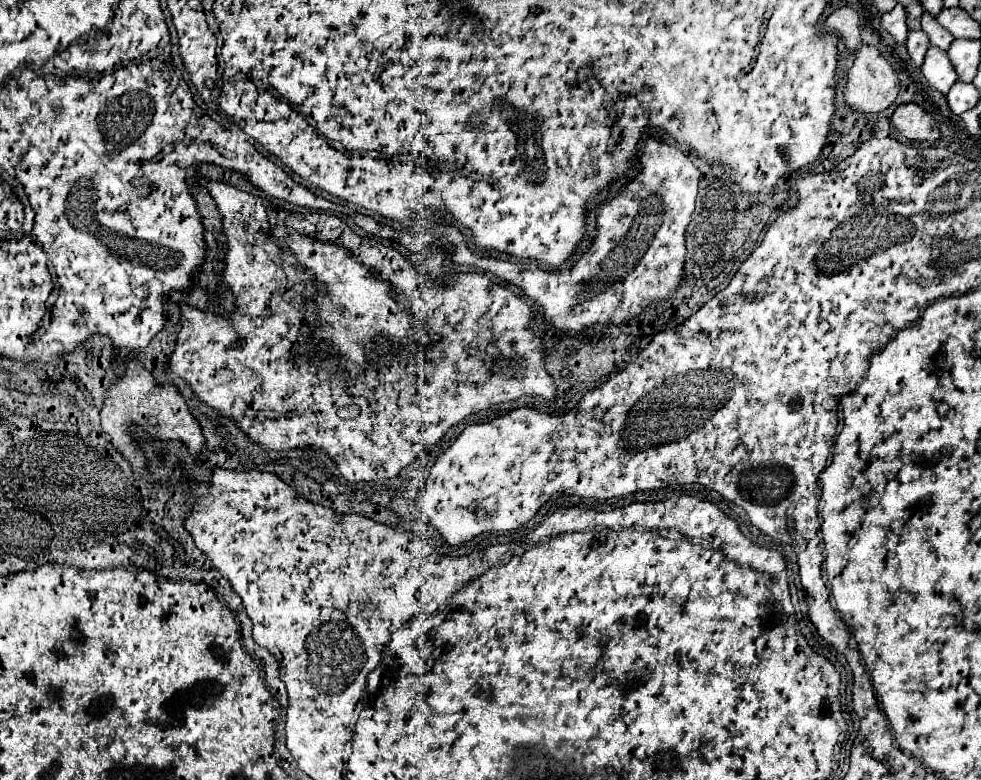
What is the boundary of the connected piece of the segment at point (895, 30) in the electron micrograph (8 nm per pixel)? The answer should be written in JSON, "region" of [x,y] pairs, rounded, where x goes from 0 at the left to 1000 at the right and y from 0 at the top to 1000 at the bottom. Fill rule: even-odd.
{"region":[[[913,5],[909,15],[899,18],[899,36],[905,38],[915,54],[924,51],[926,33],[924,33],[924,13],[919,5]]]}

